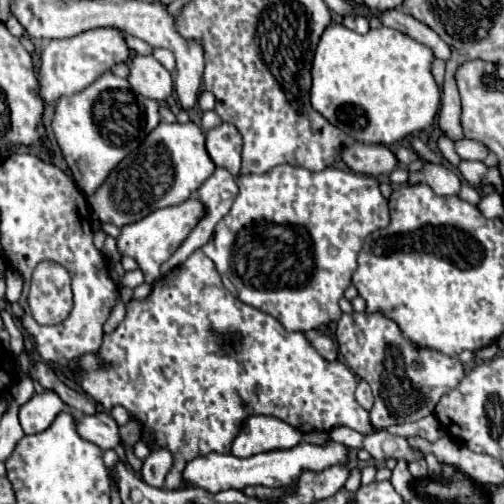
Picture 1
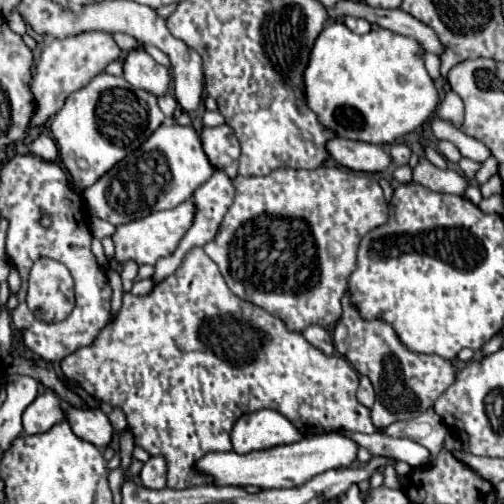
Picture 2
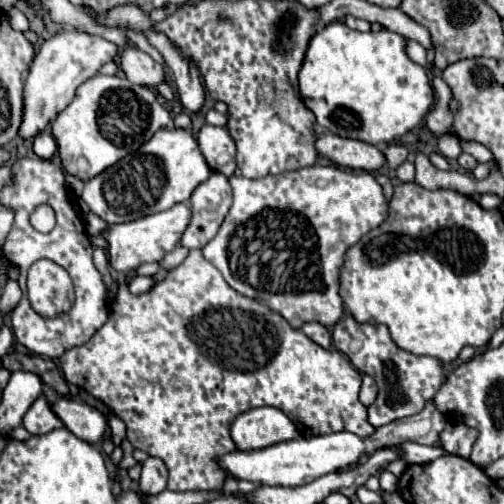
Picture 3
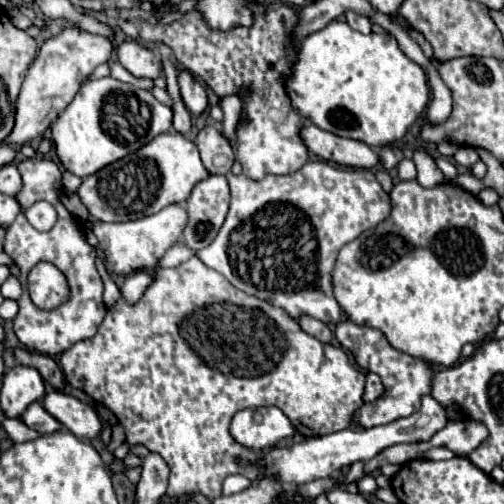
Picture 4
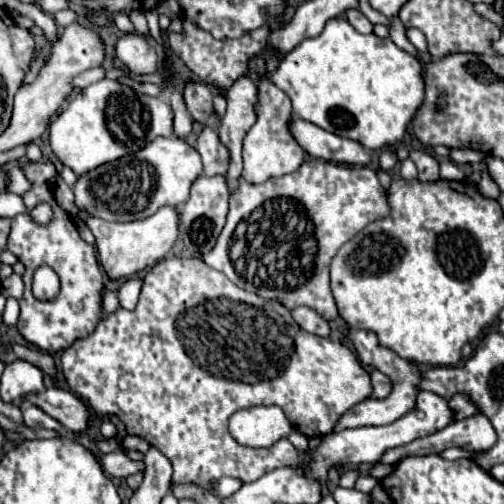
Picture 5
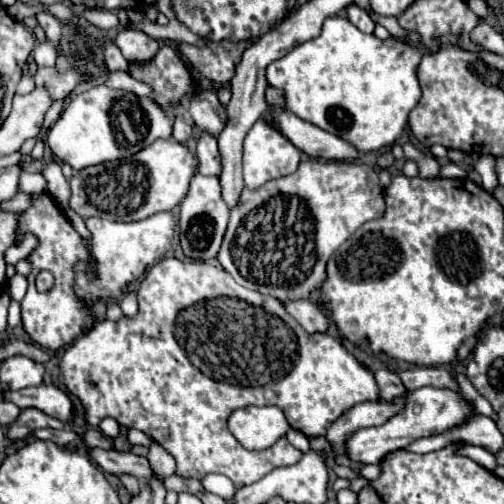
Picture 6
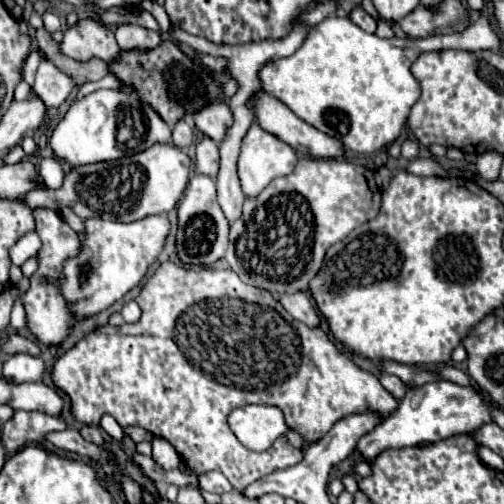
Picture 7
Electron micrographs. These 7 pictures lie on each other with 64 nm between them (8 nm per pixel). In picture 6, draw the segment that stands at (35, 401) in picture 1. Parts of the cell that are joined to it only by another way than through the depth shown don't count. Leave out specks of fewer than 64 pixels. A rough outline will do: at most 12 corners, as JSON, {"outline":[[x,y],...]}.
{"outline":[[24,408],[8,428],[12,440],[28,438],[36,428],[64,428],[38,408]]}

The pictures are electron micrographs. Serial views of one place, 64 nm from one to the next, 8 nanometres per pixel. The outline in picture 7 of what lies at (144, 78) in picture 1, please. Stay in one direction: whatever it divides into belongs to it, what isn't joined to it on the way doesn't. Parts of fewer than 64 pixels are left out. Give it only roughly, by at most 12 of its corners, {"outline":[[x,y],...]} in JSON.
{"outline":[[134,24],[116,28],[122,50],[146,52],[160,34]]}

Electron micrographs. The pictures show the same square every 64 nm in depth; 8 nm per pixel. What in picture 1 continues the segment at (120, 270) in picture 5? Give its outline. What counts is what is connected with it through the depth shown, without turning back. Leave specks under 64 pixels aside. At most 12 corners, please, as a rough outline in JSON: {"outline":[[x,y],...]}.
{"outline":[[188,198],[122,228],[122,256],[136,258],[146,282],[204,218]]}

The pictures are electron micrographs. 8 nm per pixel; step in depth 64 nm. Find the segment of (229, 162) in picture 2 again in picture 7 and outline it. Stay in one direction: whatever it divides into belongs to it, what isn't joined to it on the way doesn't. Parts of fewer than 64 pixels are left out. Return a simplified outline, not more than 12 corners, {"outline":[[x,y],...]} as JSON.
{"outline":[[204,136],[196,146],[196,170],[216,176],[218,144]]}

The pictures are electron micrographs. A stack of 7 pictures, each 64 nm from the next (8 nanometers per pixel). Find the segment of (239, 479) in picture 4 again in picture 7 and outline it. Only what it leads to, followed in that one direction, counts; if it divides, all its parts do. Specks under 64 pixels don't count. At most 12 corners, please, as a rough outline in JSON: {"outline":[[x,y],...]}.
{"outline":[[206,472],[200,486],[208,492],[224,494],[232,484],[222,472]]}

